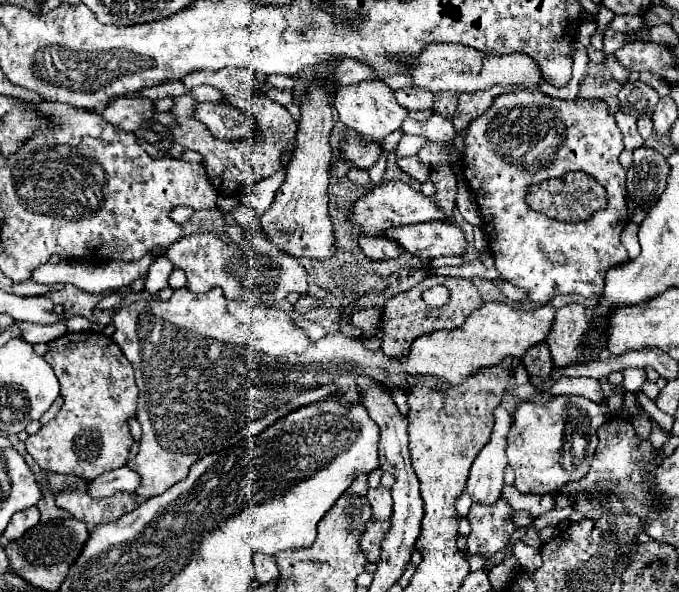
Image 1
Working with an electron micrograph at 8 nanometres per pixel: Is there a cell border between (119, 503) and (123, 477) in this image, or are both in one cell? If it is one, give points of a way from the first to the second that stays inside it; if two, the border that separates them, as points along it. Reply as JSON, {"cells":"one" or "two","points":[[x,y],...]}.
{"cells":"two","points":[[90,481],[89,493],[93,497],[107,498],[113,496],[113,493],[118,492],[125,492],[135,496]]}

